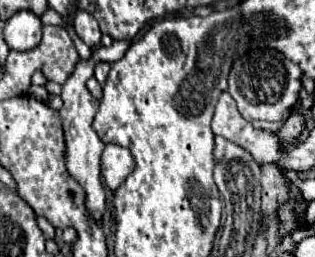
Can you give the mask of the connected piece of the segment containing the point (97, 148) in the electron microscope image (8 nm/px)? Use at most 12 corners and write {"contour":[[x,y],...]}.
{"contour":[[128,39],[94,49],[62,85],[66,167],[102,227],[104,143],[92,129],[98,101],[86,89],[98,61],[124,57]]}

